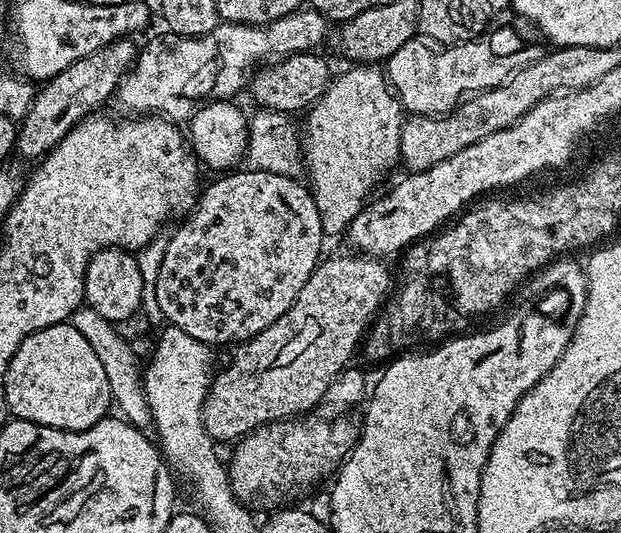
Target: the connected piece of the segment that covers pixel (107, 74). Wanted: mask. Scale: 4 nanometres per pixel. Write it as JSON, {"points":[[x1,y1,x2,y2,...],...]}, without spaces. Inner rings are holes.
{"points":[[132,38,115,40,110,46,98,50,94,54,86,54,86,58,78,58,66,70,62,70,52,80,43,85,44,88,35,93,30,110,24,119,19,121,16,133,17,153,21,152,28,160,39,161,48,155,53,148,70,134,70,130,79,120,93,115,104,103,115,97,120,81,128,75,138,55,137,41]]}

